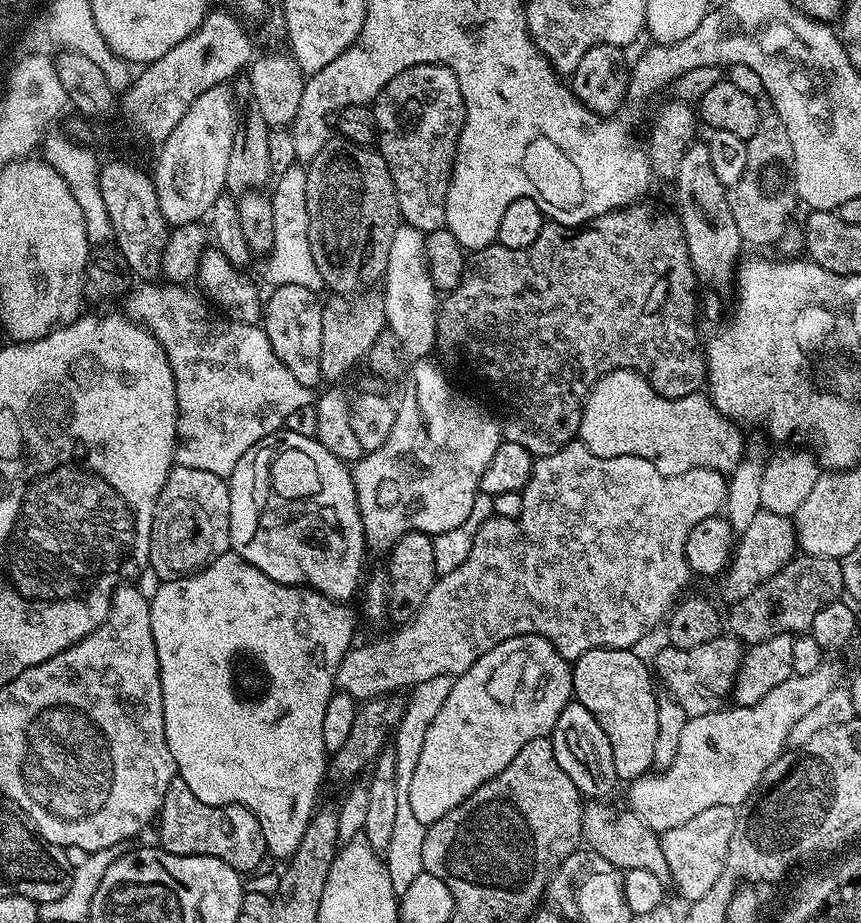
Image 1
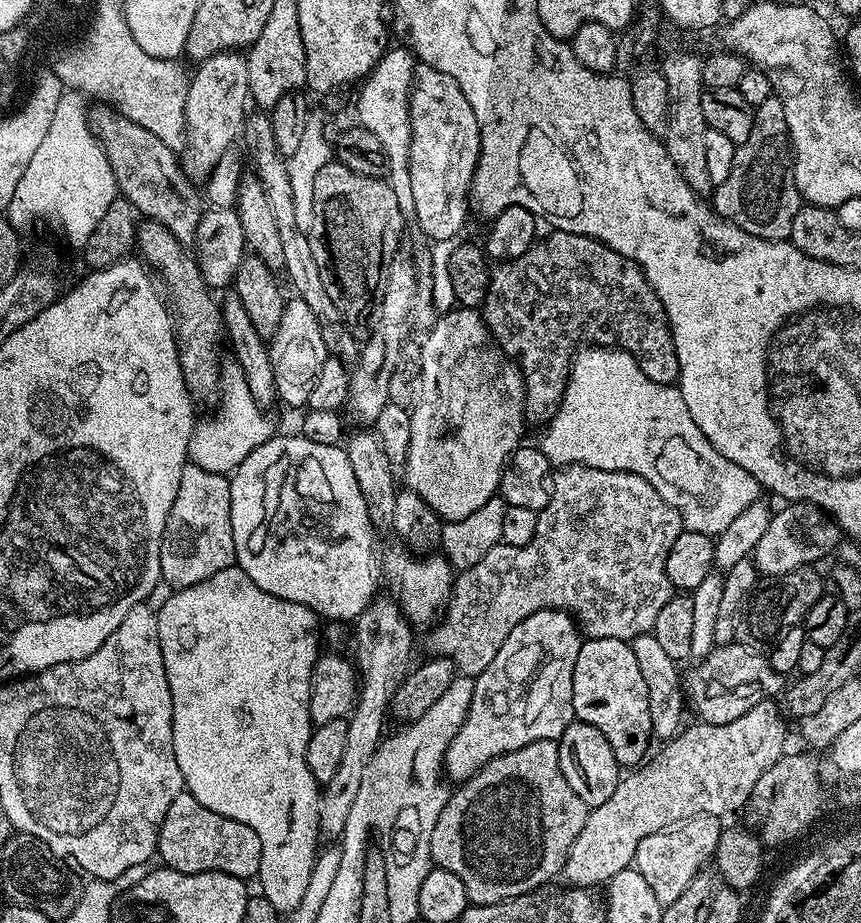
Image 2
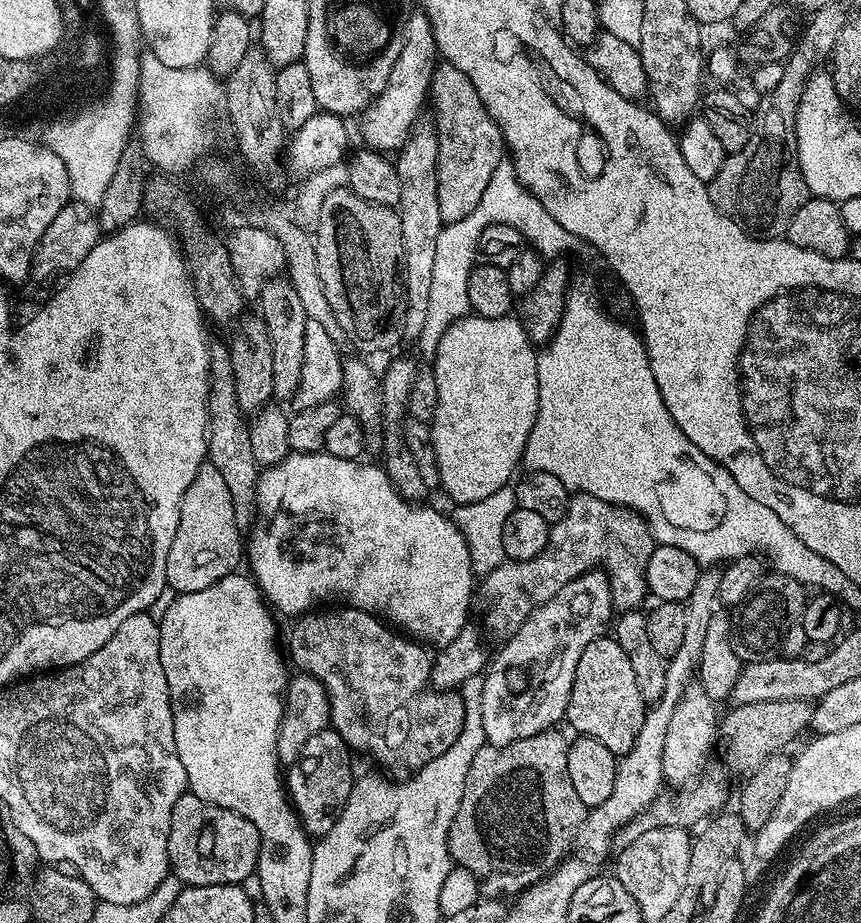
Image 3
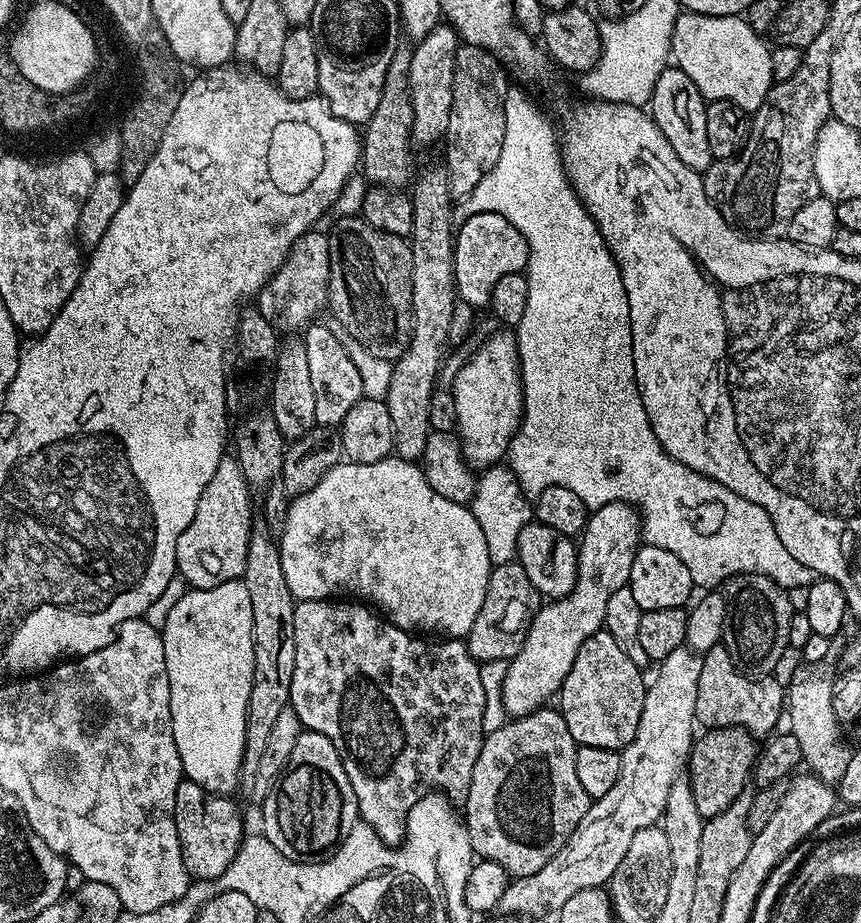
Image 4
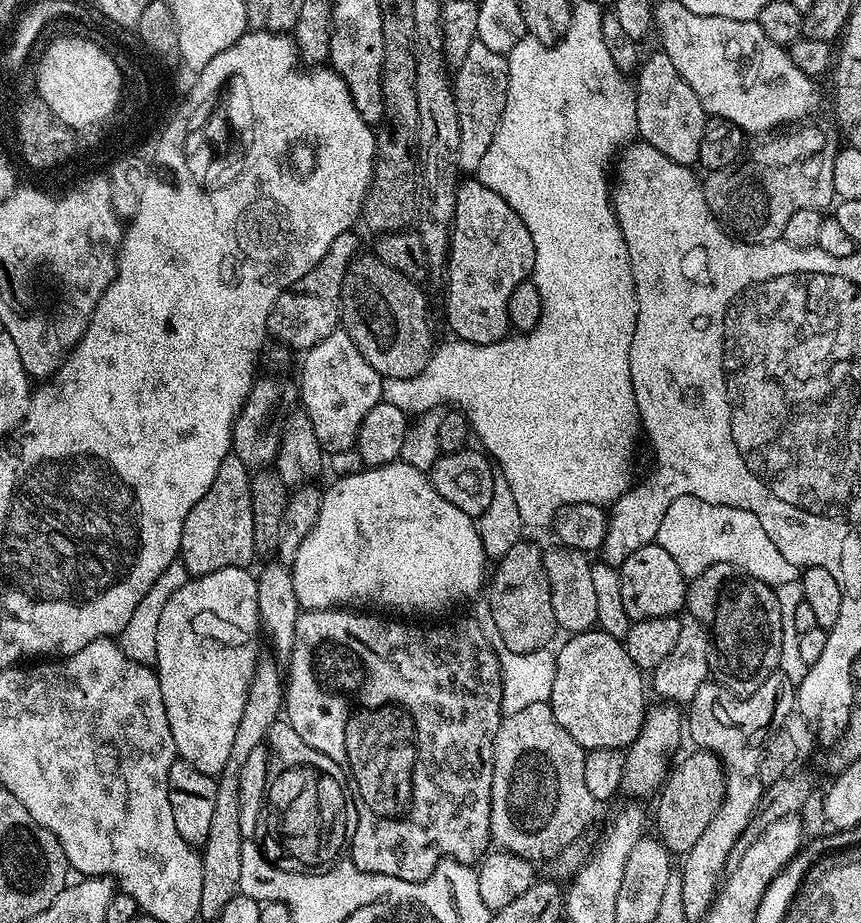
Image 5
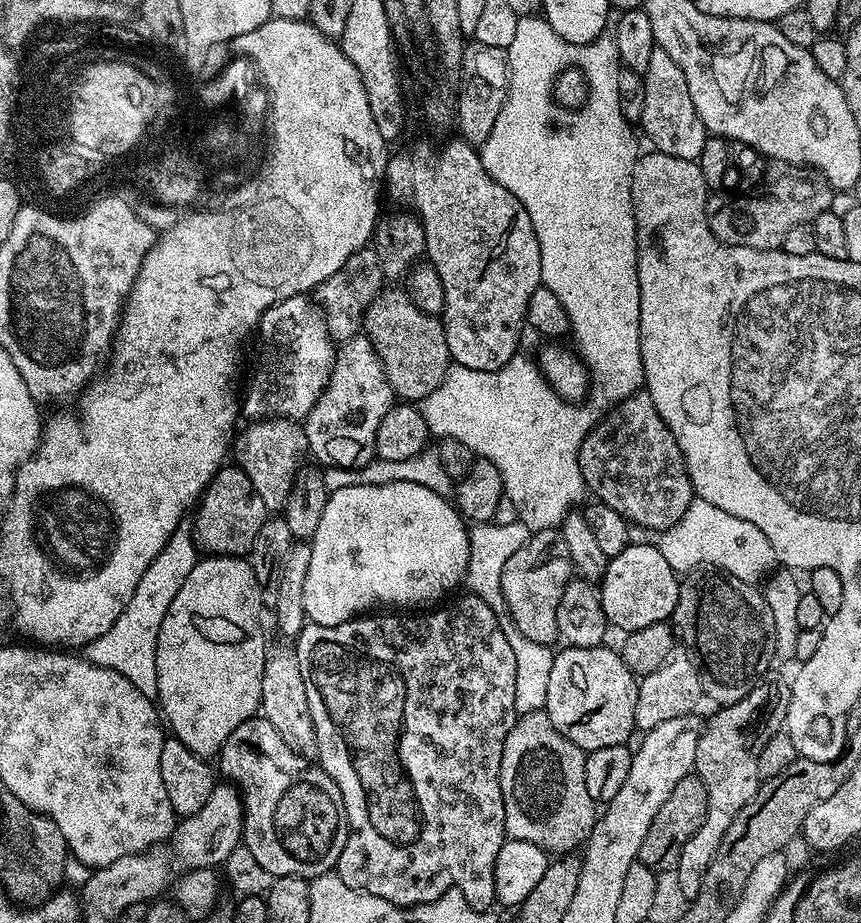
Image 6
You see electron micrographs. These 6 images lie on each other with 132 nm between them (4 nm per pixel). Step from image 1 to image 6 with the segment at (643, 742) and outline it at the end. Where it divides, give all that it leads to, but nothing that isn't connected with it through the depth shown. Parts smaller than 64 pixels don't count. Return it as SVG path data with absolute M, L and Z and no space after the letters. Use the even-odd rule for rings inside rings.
M561 647L555 653L550 669L550 682L547 683L546 702L543 711L547 712L550 722L574 746L578 746L585 754L594 750L602 750L602 746L618 746L631 741L632 732L637 731L634 710L636 709L637 677L622 662L619 651L615 647L598 648Z

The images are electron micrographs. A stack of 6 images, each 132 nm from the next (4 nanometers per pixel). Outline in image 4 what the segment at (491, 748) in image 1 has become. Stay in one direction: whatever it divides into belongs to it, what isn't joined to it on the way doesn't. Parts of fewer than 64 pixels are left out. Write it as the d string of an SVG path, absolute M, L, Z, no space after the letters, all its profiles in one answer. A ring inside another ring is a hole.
M622 502L610 503L595 509L589 515L584 531L578 540L576 557L578 558L578 578L568 596L560 600L545 603L536 612L530 630L526 634L526 642L522 642L522 652L508 664L505 680L502 682L501 694L509 717L525 716L536 709L545 707L548 700L557 695L566 678L570 674L570 666L574 666L574 658L578 658L578 650L586 638L601 631L606 618L606 605L618 590L628 587L630 566L634 566L636 549L642 544L642 521L640 513L633 505Z

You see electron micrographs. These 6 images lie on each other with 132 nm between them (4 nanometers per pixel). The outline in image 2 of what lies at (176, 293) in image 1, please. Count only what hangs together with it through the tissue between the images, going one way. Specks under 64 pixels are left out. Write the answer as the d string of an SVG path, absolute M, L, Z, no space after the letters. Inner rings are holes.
M235 362L225 363L220 369L220 395L215 405L216 413L197 423L192 429L188 459L202 466L202 470L231 474L255 448L272 439L272 420L265 409L256 403L246 382L244 372Z

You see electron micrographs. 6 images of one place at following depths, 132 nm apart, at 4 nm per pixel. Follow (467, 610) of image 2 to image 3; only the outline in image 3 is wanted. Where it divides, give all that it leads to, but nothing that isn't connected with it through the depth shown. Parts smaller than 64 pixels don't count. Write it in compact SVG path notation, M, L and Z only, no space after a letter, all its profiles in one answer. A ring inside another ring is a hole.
M585 492L575 493L568 501L566 514L557 524L548 529L548 541L538 554L529 560L506 559L496 569L490 570L478 584L478 596L484 599L484 624L499 638L507 638L522 626L531 612L538 610L550 598L558 594L574 578L578 578L584 572L590 572L601 568L608 576L610 590L612 591L612 607L617 613L631 612L641 607L644 596L649 595L648 583L646 582L646 566L650 562L652 549L657 545L652 537L652 531L648 529L648 521L638 512L631 508L623 508L620 504L602 502L602 498L594 498Z

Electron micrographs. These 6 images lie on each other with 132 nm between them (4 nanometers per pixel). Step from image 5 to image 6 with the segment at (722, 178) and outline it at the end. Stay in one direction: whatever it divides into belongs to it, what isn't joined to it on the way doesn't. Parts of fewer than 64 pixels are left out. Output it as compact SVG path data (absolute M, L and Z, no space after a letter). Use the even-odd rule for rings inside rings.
M788 176L785 180L776 180L769 192L761 196L756 194L740 194L729 204L708 212L708 225L723 244L730 246L746 246L756 248L759 252L776 250L781 247L786 233L794 230L794 226L807 224L815 220L818 214L829 211L833 207L833 189L823 182L811 184L808 180L799 180L796 176Z

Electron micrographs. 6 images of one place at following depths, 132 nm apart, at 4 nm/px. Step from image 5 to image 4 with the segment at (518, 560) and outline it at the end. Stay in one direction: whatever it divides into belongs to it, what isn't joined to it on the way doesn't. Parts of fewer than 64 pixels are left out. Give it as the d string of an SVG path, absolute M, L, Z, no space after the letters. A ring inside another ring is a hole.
M519 562L493 567L486 590L486 602L482 602L482 610L478 610L478 618L474 618L472 631L466 637L472 657L477 662L510 662L522 652L522 642L526 642L526 634L541 606L540 591L530 582L530 578L526 578L526 570L522 570Z

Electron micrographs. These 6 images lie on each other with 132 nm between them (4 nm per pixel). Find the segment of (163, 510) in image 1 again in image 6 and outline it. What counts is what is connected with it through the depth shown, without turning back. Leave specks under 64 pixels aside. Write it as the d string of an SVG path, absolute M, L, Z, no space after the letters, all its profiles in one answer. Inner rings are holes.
M235 466L221 467L214 479L204 489L203 496L195 505L196 528L194 539L197 549L213 556L247 557L254 546L254 538L262 528L264 520L270 516L267 506L258 498L258 490L241 468Z

